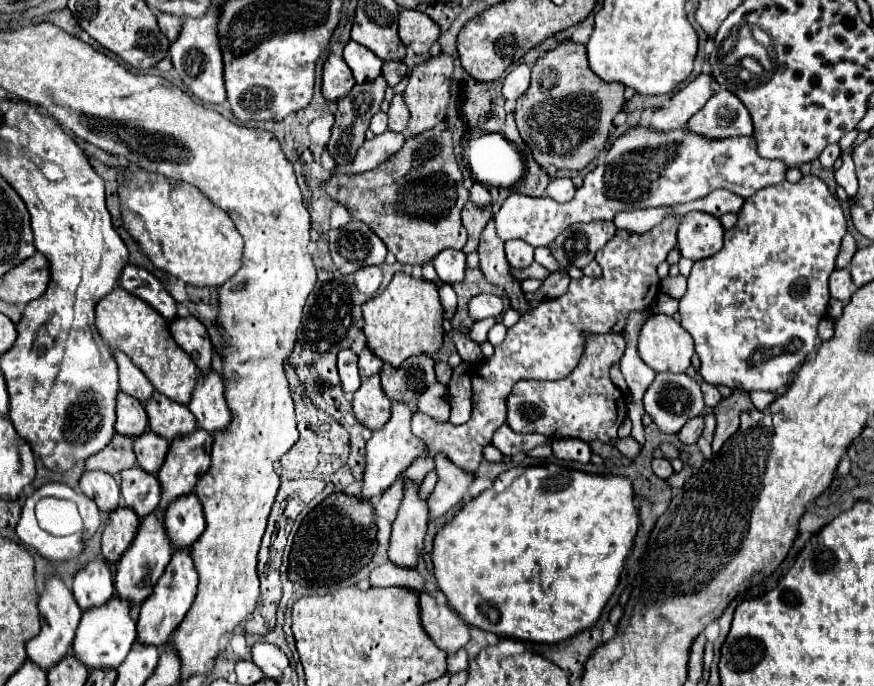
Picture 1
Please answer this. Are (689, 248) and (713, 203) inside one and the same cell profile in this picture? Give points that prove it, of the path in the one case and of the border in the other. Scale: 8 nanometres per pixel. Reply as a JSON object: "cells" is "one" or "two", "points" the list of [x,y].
{"cells":"two","points":[[680,218],[682,216],[685,216],[688,212],[700,211],[706,212],[706,214],[711,214],[712,216],[715,216],[716,218],[720,219]]}

